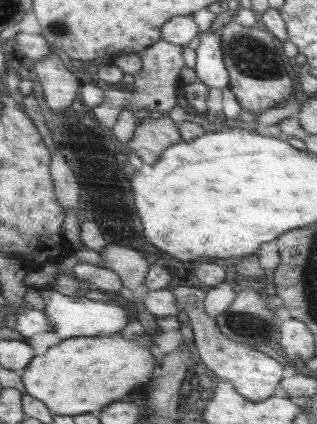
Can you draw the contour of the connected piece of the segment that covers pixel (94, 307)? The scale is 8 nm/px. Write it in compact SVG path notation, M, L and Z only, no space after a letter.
M47 287L47 288L42 289L42 298L45 302L45 309L43 311L45 311L45 314L49 317L49 320L51 321L52 331L54 330L54 333L58 334L58 336L62 338L62 340L68 339L69 337L97 337L97 336L108 337L111 335L119 334L119 332L121 332L127 326L128 319L131 317L127 313L127 310L123 308L123 306L115 303L115 296L114 296L114 301L111 301L111 302L95 301L95 300L87 299L84 296L83 297L65 296L64 294L57 292L53 287Z

